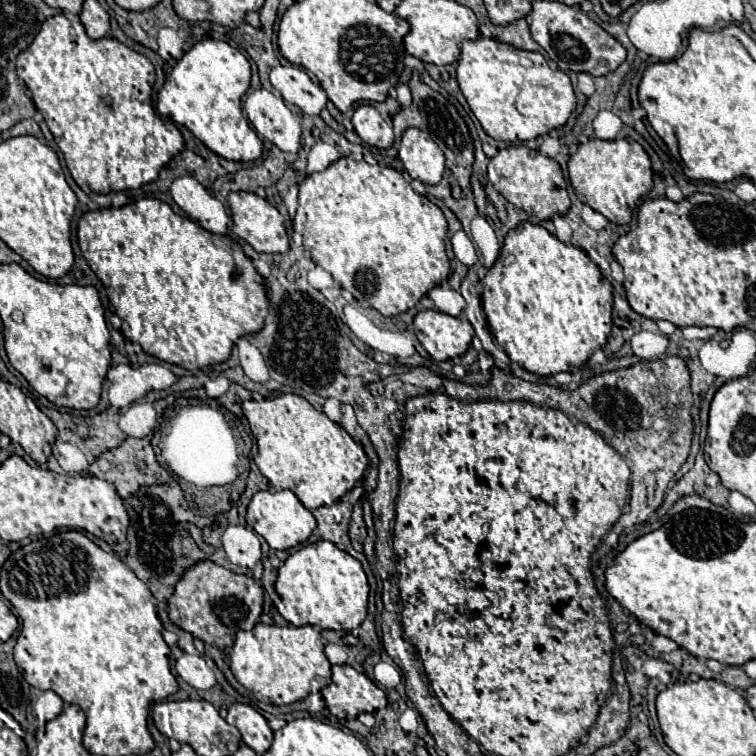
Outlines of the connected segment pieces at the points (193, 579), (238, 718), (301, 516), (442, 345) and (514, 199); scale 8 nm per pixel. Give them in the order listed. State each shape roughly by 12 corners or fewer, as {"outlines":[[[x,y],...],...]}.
{"outlines":[[[204,559],[168,601],[174,625],[228,649],[264,589]],[[234,703],[226,721],[258,755],[272,745],[272,729],[254,707]],[[260,491],[246,523],[272,549],[296,547],[316,529],[292,491]],[[436,309],[414,317],[434,361],[460,357],[474,337],[468,321]],[[526,145],[488,163],[506,201],[538,219],[566,215],[560,165]]]}

